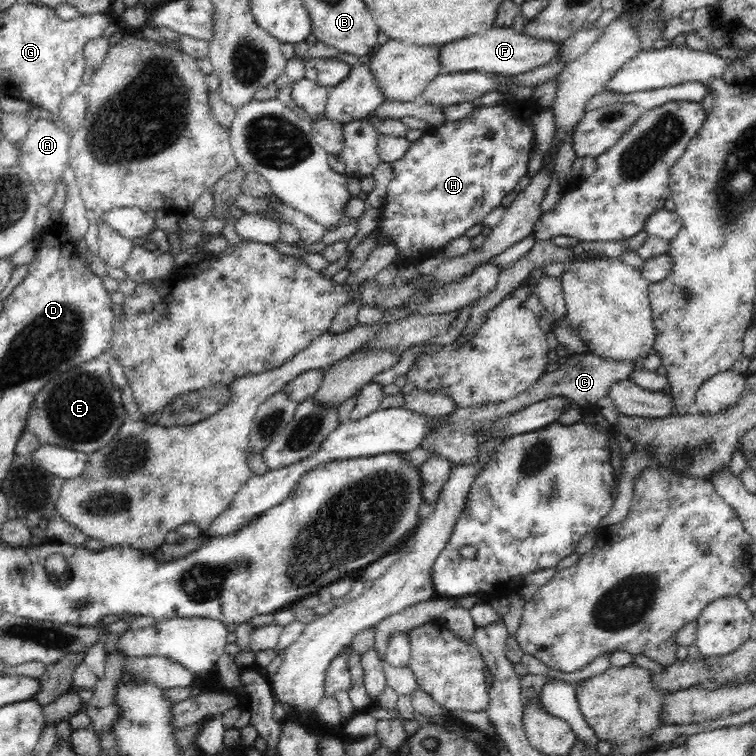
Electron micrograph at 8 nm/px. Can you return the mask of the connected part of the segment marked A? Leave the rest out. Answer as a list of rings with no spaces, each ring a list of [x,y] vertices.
[[[54,121],[35,122],[29,126],[25,138],[18,144],[19,147],[19,165],[25,170],[30,177],[34,189],[40,197],[42,205],[48,205],[58,182],[62,181],[63,172],[69,162],[69,144],[71,134],[62,126],[57,125]]]

